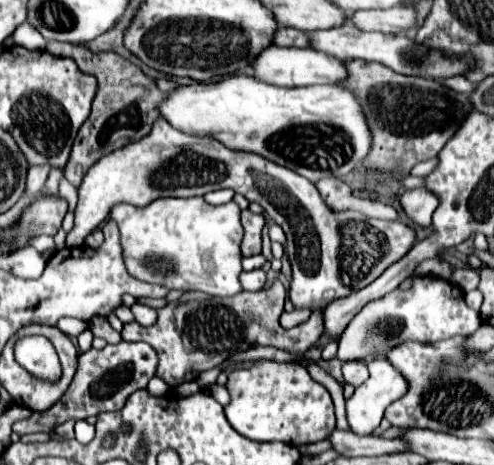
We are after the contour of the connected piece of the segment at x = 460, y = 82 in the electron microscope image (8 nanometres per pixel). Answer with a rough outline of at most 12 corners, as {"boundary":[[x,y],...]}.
{"boundary":[[464,77],[442,81],[446,87],[472,95],[474,83]]}

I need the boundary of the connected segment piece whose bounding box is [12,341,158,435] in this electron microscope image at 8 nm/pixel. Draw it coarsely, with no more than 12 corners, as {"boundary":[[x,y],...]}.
{"boundary":[[148,343],[80,353],[66,395],[12,425],[50,433],[70,419],[120,411],[156,375]]}

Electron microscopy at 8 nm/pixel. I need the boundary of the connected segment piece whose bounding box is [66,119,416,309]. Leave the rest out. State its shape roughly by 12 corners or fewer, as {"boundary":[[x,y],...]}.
{"boundary":[[158,119],[78,187],[66,247],[112,207],[234,189],[286,233],[294,307],[326,307],[416,243],[314,183]]}

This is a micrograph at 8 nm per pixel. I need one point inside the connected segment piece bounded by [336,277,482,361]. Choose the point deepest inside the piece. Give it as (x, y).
(432, 309)

